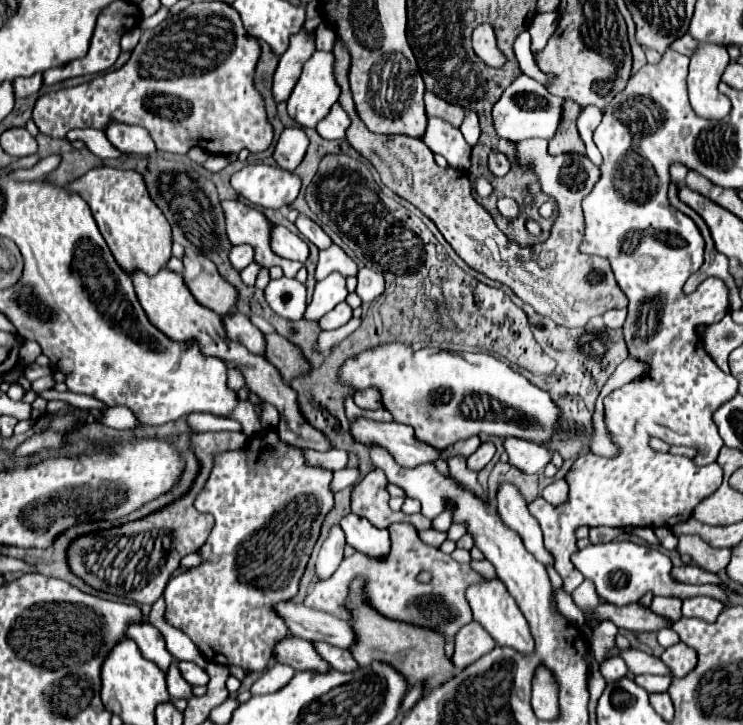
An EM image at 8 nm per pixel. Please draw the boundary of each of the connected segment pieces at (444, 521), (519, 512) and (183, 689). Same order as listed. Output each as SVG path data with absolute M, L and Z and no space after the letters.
M446 509L442 515L438 515L438 517L432 521L432 527L434 527L434 529L440 529L440 531L446 531L446 529L452 525L452 517L454 517L452 511L454 511L454 509Z
M500 485L498 489L498 499L496 499L496 509L506 527L516 531L526 547L542 565L550 567L554 565L554 557L550 551L544 547L544 537L538 521L528 513L528 505L522 499L522 495L516 491L514 485Z
M174 661L166 673L166 683L168 683L168 691L174 699L192 699L194 693L192 693L192 687L182 679L180 671L178 671L178 661Z

